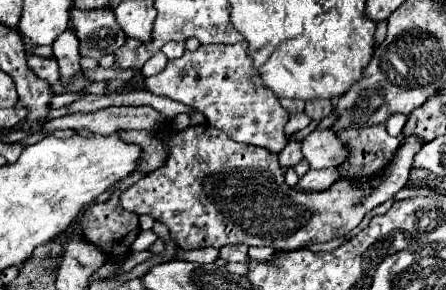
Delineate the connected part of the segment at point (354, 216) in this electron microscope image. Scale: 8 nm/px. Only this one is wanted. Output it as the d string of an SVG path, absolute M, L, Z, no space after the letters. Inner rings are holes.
M165 124L165 128L157 130L157 138L169 150L165 164L149 172L137 184L129 186L125 192L121 192L119 200L125 210L135 214L147 214L153 220L163 222L171 232L171 240L183 250L207 248L207 246L221 248L225 244L271 246L275 250L301 250L311 246L309 242L317 244L317 242L329 242L333 238L341 238L349 234L369 210L389 200L407 184L413 154L423 146L423 142L417 140L415 136L401 138L401 148L397 156L385 168L385 172L381 172L381 176L377 176L371 184L349 184L343 180L343 182L335 182L331 188L323 192L305 192L305 190L289 188L285 184L283 178L285 172L275 162L277 154L267 152L265 148L239 144L227 138L225 132L217 132L217 128L209 124L189 126L185 130L175 130L171 124Z

